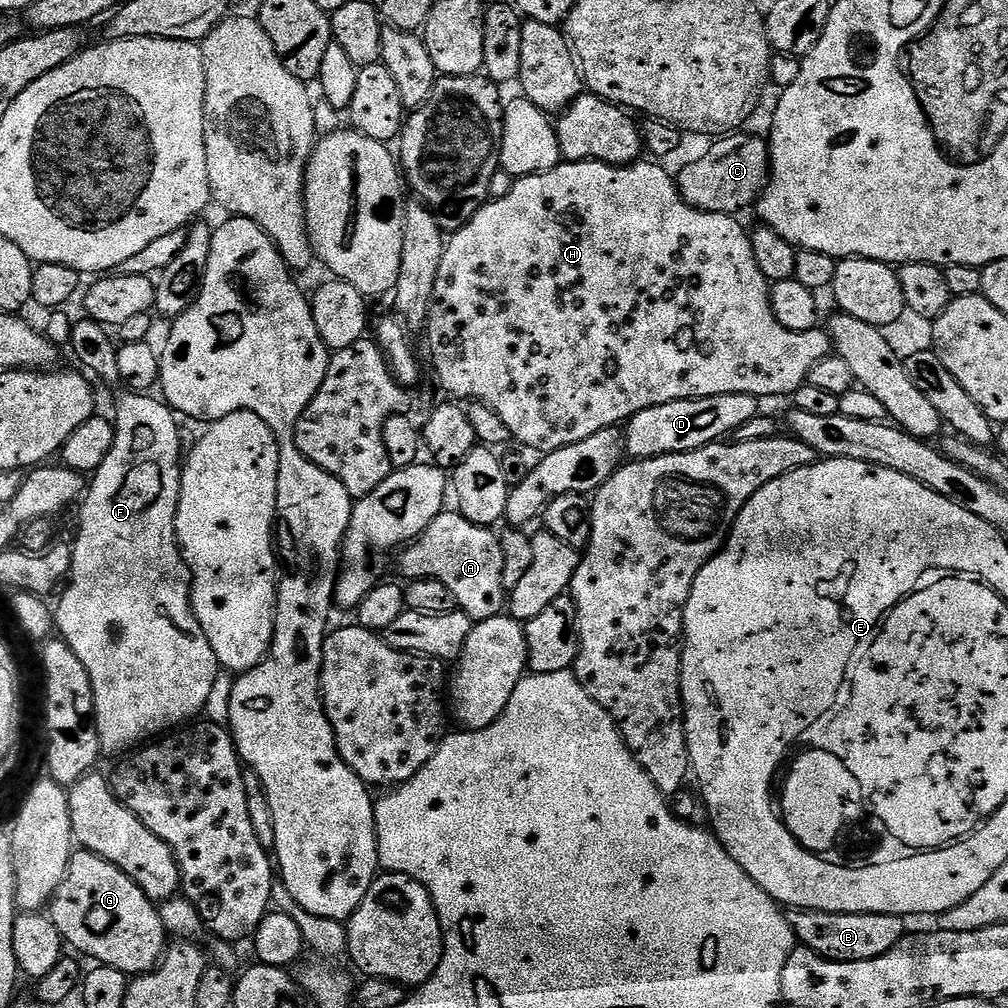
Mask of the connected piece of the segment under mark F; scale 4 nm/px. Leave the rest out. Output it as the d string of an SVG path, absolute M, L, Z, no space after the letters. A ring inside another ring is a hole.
M129 391L124 395L128 396L122 397L116 404L114 446L110 446L110 454L106 454L106 462L102 462L102 466L98 466L98 470L91 477L86 488L86 495L79 505L79 508L81 507L80 529L77 530L76 540L74 539L72 544L72 571L63 589L64 597L61 598L60 605L55 605L54 608L54 624L59 635L70 646L70 650L78 654L82 666L86 666L90 674L90 686L96 707L96 732L100 736L100 751L107 755L108 752L112 756L117 755L116 757L131 753L137 746L177 726L187 725L193 718L199 717L206 706L206 698L210 698L210 690L214 690L216 675L222 670L214 650L210 650L210 642L206 642L206 634L202 634L202 626L192 609L192 575L184 561L184 554L180 551L179 544L176 543L176 511L180 501L180 473L182 471L180 428L176 425L177 413L173 412L163 399L156 397L155 400L155 395L134 391Z

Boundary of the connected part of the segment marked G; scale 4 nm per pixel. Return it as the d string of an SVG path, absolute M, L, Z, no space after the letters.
M73 851L68 873L50 901L50 915L69 949L77 948L78 951L93 956L97 965L123 972L129 978L151 972L160 963L166 951L166 933L159 907L130 877L122 874L118 866L106 862L106 858L98 858L98 854L93 852Z

